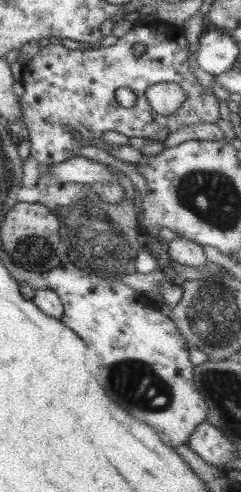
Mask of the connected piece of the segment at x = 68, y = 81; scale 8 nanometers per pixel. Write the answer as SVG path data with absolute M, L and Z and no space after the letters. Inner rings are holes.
M162 23L160 28L155 29L148 29L146 26L132 26L126 34L119 37L116 42L108 47L99 47L99 48L88 48L87 50L82 49L68 49L62 44L48 44L44 48L39 48L39 50L32 56L32 58L28 61L26 61L23 65L19 66L17 68L17 79L19 83L22 85L22 88L24 89L24 93L19 96L19 104L23 113L23 123L27 129L28 132L28 141L30 142L30 149L29 149L29 157L33 158L40 166L49 166L50 164L57 164L60 162L63 162L66 158L72 157L74 150L78 149L79 147L82 147L84 145L88 145L88 141L92 141L92 139L98 139L101 137L101 133L103 131L116 131L116 133L122 133L122 135L126 135L126 137L141 137L143 139L148 139L154 137L154 135L160 131L161 129L166 129L167 132L173 132L176 131L177 128L181 126L186 125L196 125L197 123L213 123L216 124L216 121L219 119L219 101L215 99L214 95L212 93L206 92L200 84L196 81L196 78L194 78L194 75L192 75L192 72L189 70L188 63L187 63L187 56L188 56L188 49L187 49L188 43L186 42L184 38L184 29L183 27L175 27L172 26L170 23ZM135 43L140 43L146 47L146 50L142 56L134 56L132 54L132 45ZM160 82L172 82L175 84L178 84L184 91L184 102L180 104L180 107L176 109L175 113L171 116L164 117L163 115L158 115L158 113L154 112L153 109L150 107L150 104L148 104L148 101L146 101L144 97L144 92L146 92L146 89L148 89L148 86L154 85L156 83ZM120 87L127 87L134 92L136 95L136 103L134 106L131 106L130 108L124 108L116 102L114 99L114 92L117 89L120 89ZM69 129L73 129L74 132L79 133L79 138L74 138L71 133L69 132Z

